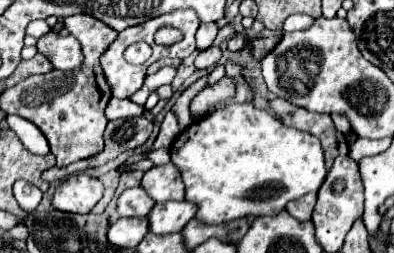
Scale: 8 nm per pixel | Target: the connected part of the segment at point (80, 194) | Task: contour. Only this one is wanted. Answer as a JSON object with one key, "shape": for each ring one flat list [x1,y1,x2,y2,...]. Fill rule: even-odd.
{"shape":[[72,174,56,188,52,204,56,210,86,214,102,198,102,192,104,186,98,178,88,174]]}

